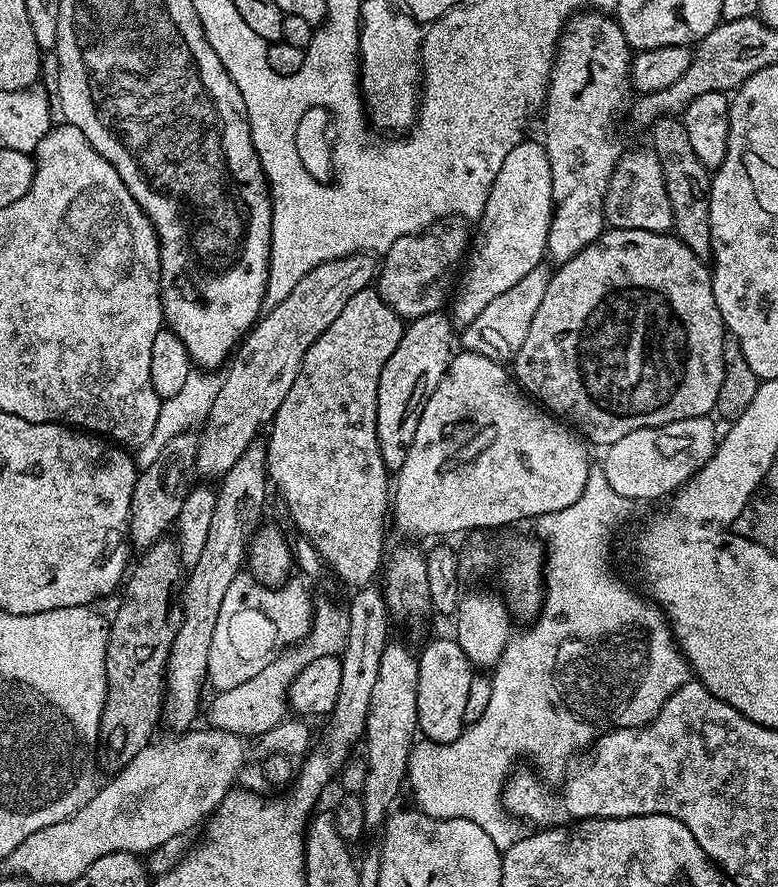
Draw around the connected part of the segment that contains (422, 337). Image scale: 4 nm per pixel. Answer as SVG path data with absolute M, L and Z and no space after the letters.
M443 311L426 314L411 321L402 334L402 342L394 349L394 354L386 358L382 374L378 378L378 418L376 434L378 450L384 465L389 470L398 470L410 454L410 442L414 442L414 430L418 430L418 418L430 398L430 394L444 377L454 355L454 325Z

